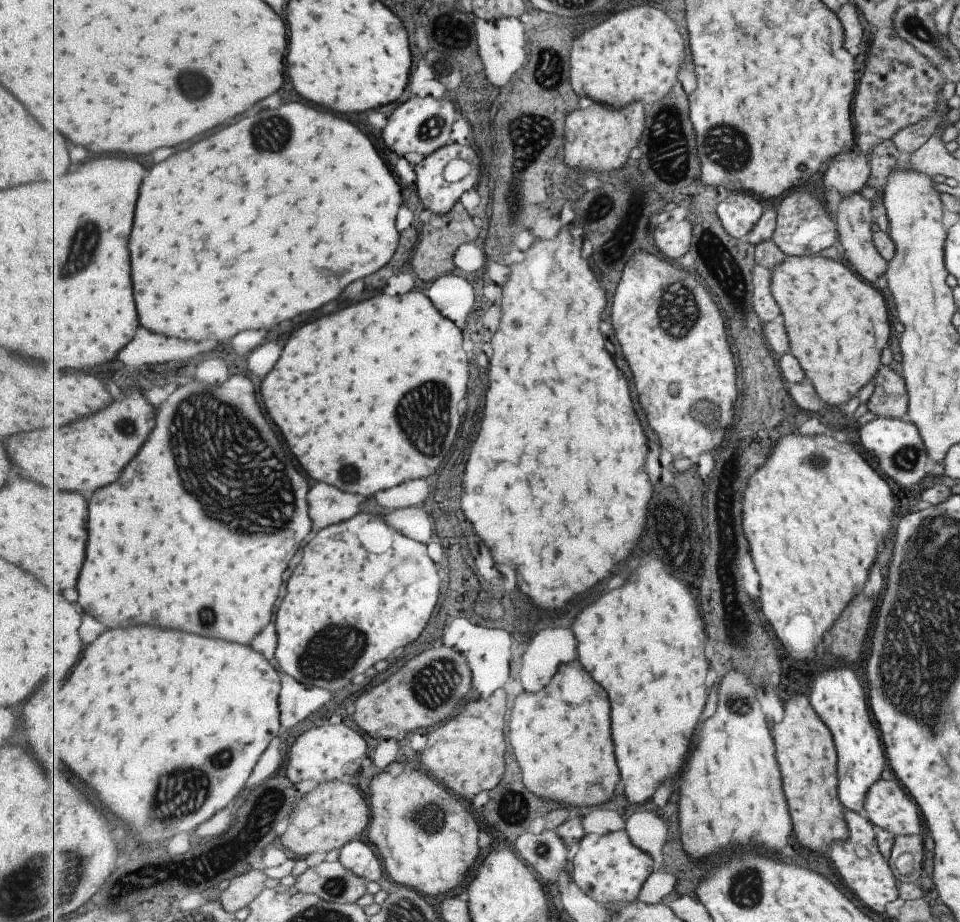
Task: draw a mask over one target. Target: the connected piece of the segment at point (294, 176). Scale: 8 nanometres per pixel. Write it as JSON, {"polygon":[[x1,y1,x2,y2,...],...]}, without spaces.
{"polygon":[[291,102,277,110,263,110,253,118,231,124,213,138,193,144,189,150,171,156,163,164,155,164,147,180,143,182,139,212,135,216,135,232,131,236,135,300,139,300,139,316,143,320,143,326,151,332,181,340,215,338,217,342,229,342,241,330,273,330,299,314,319,310,327,302,339,298,351,282,375,274,394,258,402,239,400,230,397,230,398,223,395,224,399,208,403,204,401,192,403,190,397,178,379,156,371,138,349,120,343,120,341,116,335,116,331,112]]}

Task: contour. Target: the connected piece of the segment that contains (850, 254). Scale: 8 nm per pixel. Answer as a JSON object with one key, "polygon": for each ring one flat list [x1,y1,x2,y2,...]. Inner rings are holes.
{"polygon":[[855,193,846,199,836,198,833,203,835,220,838,221,839,244,843,248,844,258,863,276,867,283,875,283,879,277,884,276,887,263,886,260,873,248,871,244,871,212,869,212,869,202,862,198,859,193]]}

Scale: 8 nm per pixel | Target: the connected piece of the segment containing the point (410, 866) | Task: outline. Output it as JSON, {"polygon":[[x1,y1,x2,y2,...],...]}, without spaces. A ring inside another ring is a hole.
{"polygon":[[385,770,373,778,369,794,374,815,368,838,383,857,391,880,427,896,448,894,465,882,471,866,481,856,481,826,460,798,429,778,425,770,407,770,401,778,393,778]]}

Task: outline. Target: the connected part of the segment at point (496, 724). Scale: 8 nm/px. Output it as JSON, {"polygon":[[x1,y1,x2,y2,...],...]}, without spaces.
{"polygon":[[501,688,495,696,489,700,477,700,465,706,465,710,455,718,449,720,445,726,439,726,435,732,429,734,429,744,422,750,419,760,422,766,437,780,441,780,447,788,451,788,455,794,463,799,471,799,483,790,493,790,499,786,503,774,505,774,505,752,507,752,507,736,505,736,505,714,507,714,507,692]]}

